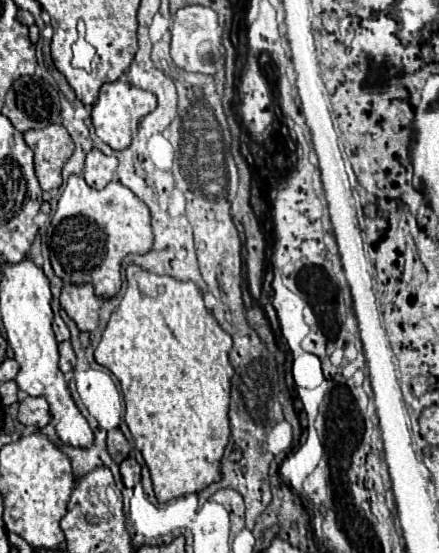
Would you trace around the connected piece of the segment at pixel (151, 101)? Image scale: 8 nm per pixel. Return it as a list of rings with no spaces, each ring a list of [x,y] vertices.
[[[122,81],[104,83],[100,89],[100,97],[92,107],[92,121],[94,121],[96,135],[112,149],[126,149],[132,141],[132,129],[138,125],[140,117],[150,113],[154,107],[156,107],[156,97],[150,91],[138,89]]]

